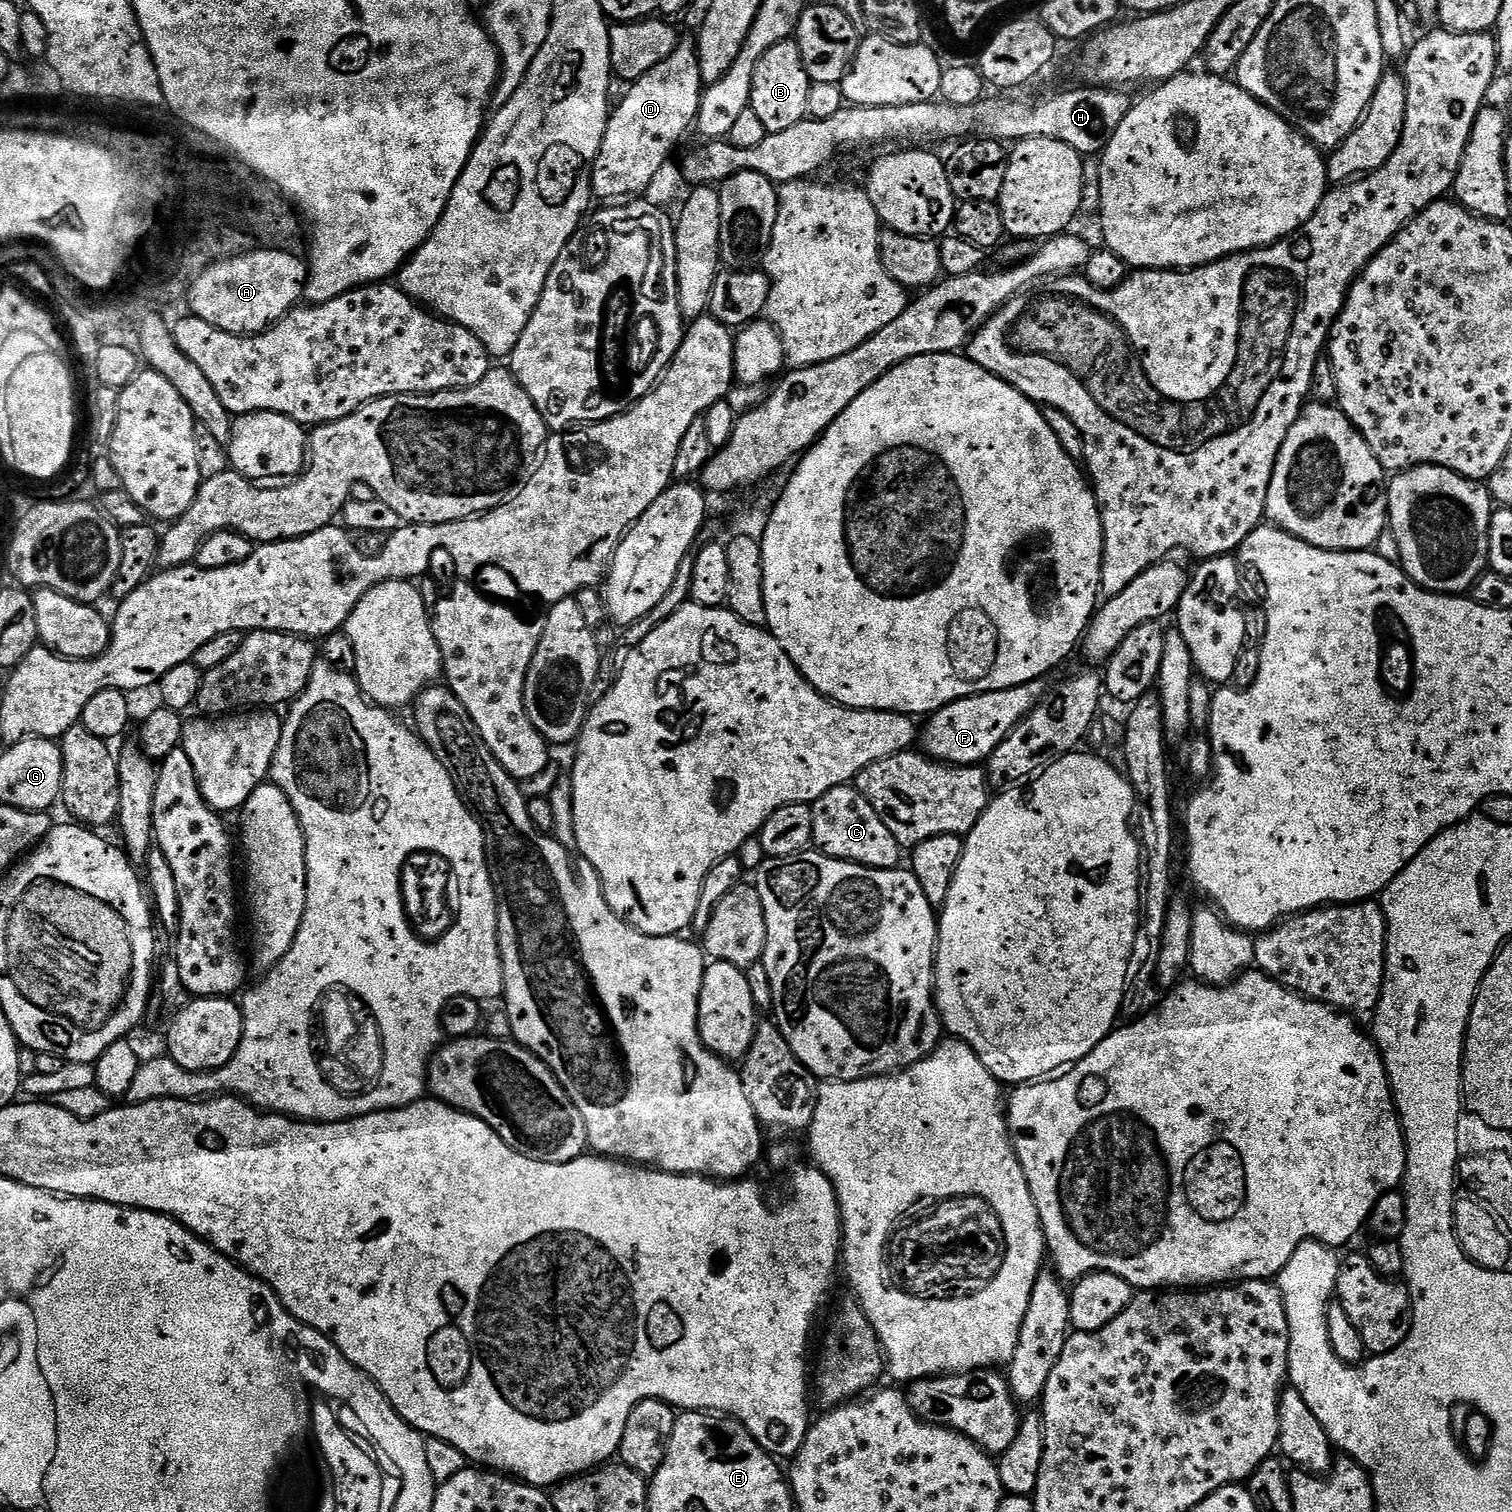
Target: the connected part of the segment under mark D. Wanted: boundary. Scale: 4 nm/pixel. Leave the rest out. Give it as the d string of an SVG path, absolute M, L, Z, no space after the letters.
M677 43L676 48L654 70L646 70L642 78L631 81L628 93L620 105L611 109L606 134L602 138L602 146L596 155L596 161L592 163L592 179L590 192L593 197L601 196L601 201L616 202L621 198L636 198L644 194L654 178L654 174L669 163L672 150L676 143L684 136L687 128L691 129L696 123L696 115L700 109L700 93L702 81L698 70L698 58L695 47L691 43Z

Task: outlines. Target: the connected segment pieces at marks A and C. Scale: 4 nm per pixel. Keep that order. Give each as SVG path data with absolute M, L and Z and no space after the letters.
M254 248L240 256L226 257L224 261L212 264L196 278L187 290L191 315L210 322L218 330L226 330L235 336L252 336L256 332L265 332L271 324L276 324L301 303L304 284L308 281L308 264L303 259L282 253L274 248Z
M841 786L822 794L822 798L818 798L812 805L812 817L814 818L812 843L825 856L833 856L836 860L849 860L851 864L861 864L867 868L901 867L902 845L896 841L894 834L890 834L890 830L886 830L886 822L882 822L882 818L874 814L874 806L870 806L870 802L866 802L864 795L854 786Z

